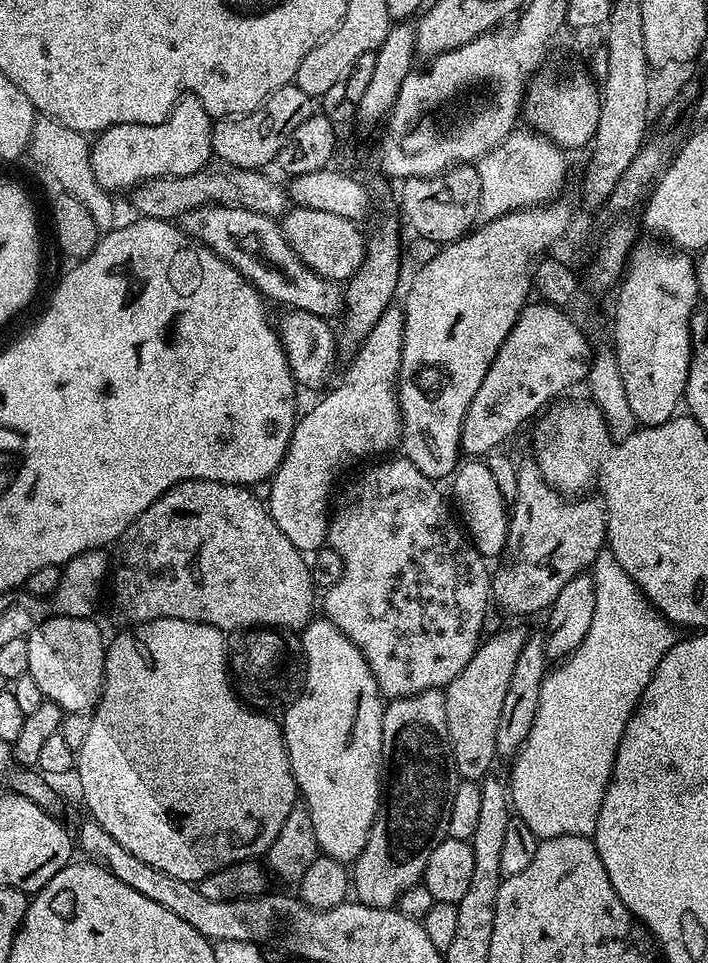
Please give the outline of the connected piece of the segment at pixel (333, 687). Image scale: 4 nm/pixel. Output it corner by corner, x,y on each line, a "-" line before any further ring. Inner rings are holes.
313,618
304,625
299,636
300,644
304,647
302,664
303,667
304,664
308,667
308,673
304,676
304,689
300,696
298,692
283,713
284,745
303,807
308,809
310,822
314,822
317,849
335,860
355,862
370,838
372,823
375,822
376,812
380,808
380,759
384,745
382,730
385,701
366,658
355,642
346,638
342,630
338,630
338,626
334,626
326,618

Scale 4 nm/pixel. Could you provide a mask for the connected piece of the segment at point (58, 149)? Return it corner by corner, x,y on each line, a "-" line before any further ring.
51,118
37,119
32,140
28,144
27,155
40,168
45,168
69,196
78,198
86,210
90,210
90,218
101,230
111,230
117,227
116,208
112,205
113,197
105,192
104,187
94,178
94,166
92,165
92,145
89,137
83,132
76,132
65,124

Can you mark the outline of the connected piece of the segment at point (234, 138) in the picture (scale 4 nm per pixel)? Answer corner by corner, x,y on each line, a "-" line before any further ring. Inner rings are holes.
293,82
274,90
253,112
235,118
220,118
212,125
212,155
221,164
243,168
267,169
282,150
286,138
314,114
313,97
302,94

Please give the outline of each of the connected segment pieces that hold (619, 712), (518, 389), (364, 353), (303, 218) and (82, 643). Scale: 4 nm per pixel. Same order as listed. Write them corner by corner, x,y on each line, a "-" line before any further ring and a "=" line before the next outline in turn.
610,550
598,554
590,575
596,585
597,606
594,618
581,644
559,661
544,677
538,710
530,726
529,736
511,761
510,804
515,815
540,840
559,836
595,837
598,814
604,795
612,781
618,742
626,730
632,711
638,706
644,688
654,678
658,662
676,644
677,625
665,620
644,597
644,591
622,570
622,562
=
539,303
525,304
466,410
460,435
460,451
465,457
484,458
497,451
528,419
539,417
553,401
565,395
567,388
587,377
594,348
584,337
585,329
564,309
=
369,333
359,348
340,382
301,420
299,417
295,421
283,462
268,484
266,507
272,521
306,554
325,545
330,519
328,496
337,476
368,456
389,453
386,451
397,447
403,435
400,401
396,394
401,358
372,356
=
292,206
284,213
279,225
302,262
306,262
306,266
310,266
310,270
322,278
347,282
362,266
366,236
360,233
361,225
355,220
347,220
338,214
326,214
326,210
=
49,615
26,637
26,672
34,676
43,699
54,702
65,714
70,712
91,713
95,709
100,692
104,689
104,654
106,636
100,633
95,619

